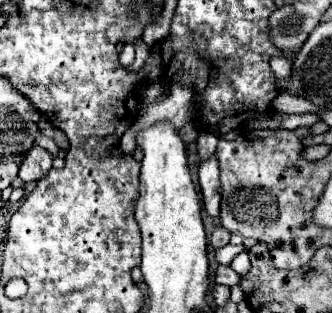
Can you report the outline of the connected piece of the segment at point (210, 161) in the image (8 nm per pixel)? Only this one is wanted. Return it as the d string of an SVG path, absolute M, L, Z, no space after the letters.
M216 154L200 162L200 188L204 194L204 208L210 216L218 216L220 212L220 168L218 168L218 158Z

